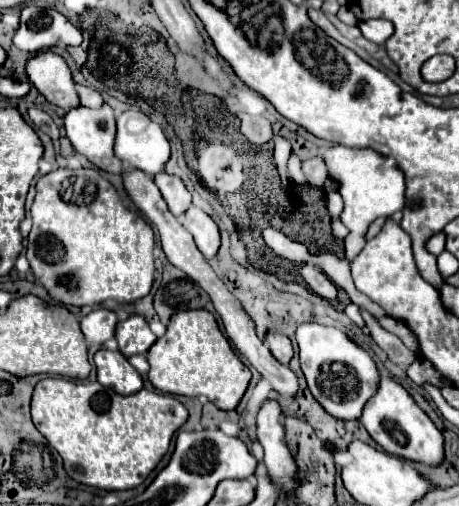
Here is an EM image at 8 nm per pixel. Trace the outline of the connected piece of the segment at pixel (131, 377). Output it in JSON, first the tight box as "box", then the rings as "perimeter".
{"box":[95,349,143,395],"perimeter":[[[99,349],[95,353],[95,365],[99,383],[113,389],[115,393],[129,395],[137,393],[143,387],[141,375],[129,365],[127,357],[121,351]]]}

